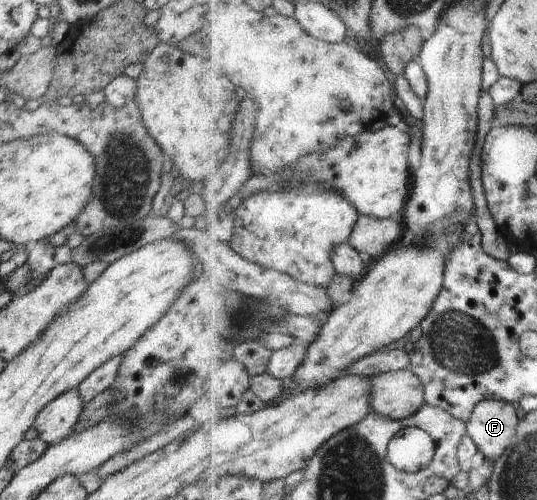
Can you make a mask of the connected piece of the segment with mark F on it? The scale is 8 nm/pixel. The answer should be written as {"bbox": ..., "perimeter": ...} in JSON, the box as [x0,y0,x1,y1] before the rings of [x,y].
{"bbox":[468,399,519,463],"perimeter":[[[499,399],[481,401],[468,423],[470,437],[493,463],[509,453],[519,428],[517,407]]]}

